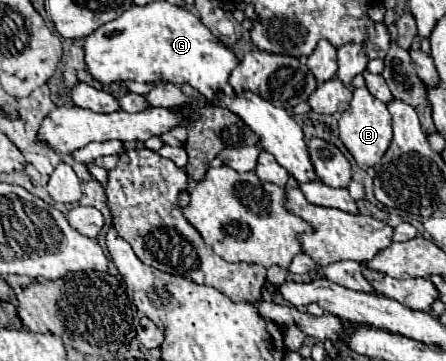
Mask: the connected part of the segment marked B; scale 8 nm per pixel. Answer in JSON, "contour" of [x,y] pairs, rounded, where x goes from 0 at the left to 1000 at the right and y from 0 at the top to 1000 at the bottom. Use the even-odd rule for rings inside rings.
{"contour":[[[821,244],[794,249],[794,271],[789,271],[780,305],[771,305],[758,332],[758,355],[762,355],[767,399],[780,410],[780,421],[794,432],[798,454],[812,471],[843,460],[879,393],[879,321],[874,321],[865,288],[843,277]]]}

